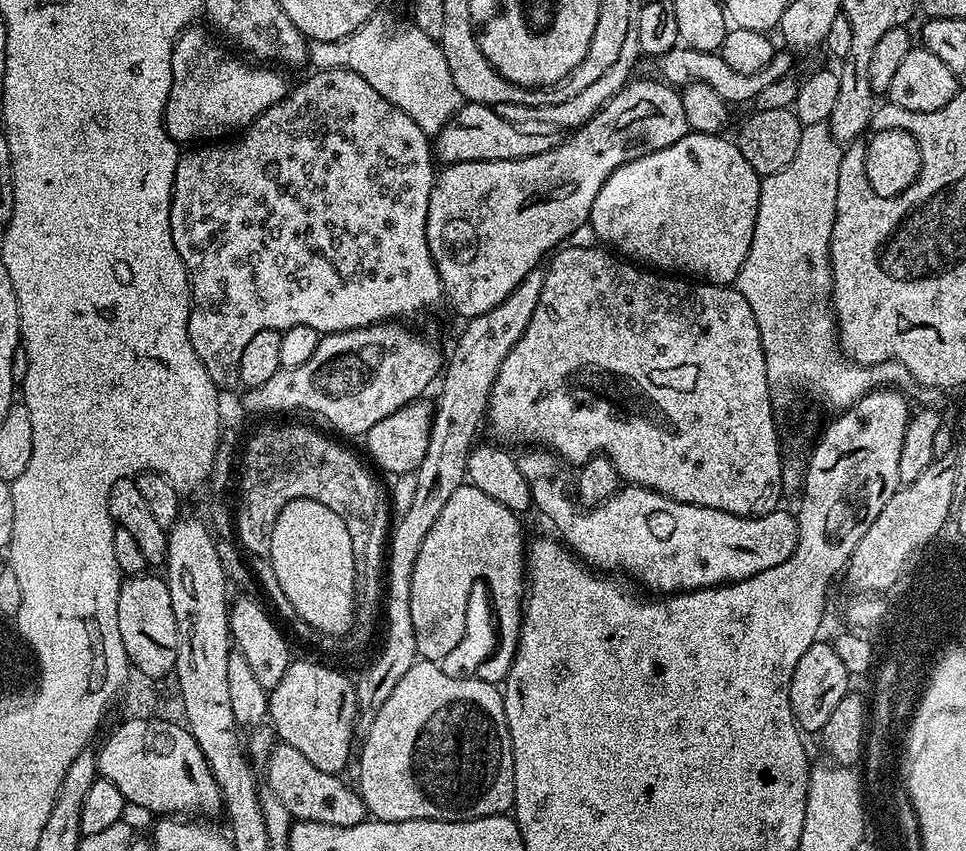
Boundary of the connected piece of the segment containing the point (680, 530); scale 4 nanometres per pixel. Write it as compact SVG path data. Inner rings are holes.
M539 446L529 447L521 452L524 453L519 453L518 463L522 476L530 486L535 511L548 516L549 522L560 531L559 539L585 565L605 574L623 574L637 585L645 584L649 593L692 592L696 588L715 588L721 584L731 584L734 580L745 580L754 574L762 574L762 570L770 570L770 566L786 562L786 558L790 558L790 554L794 554L796 549L796 516L784 512L785 510L777 510L765 516L735 516L722 510L683 504L649 488L635 486L621 487L606 502L597 504L594 508L585 508L574 495L574 476L569 465L555 452Z

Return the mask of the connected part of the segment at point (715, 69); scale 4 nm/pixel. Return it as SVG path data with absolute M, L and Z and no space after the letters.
M677 46L669 50L665 56L659 57L658 64L661 72L659 75L673 86L706 82L706 86L713 88L728 105L736 106L736 104L746 103L747 100L748 103L755 101L760 92L766 90L766 86L785 79L791 73L788 71L792 68L791 54L793 53L788 52L777 51L769 64L762 70L758 70L758 74L738 74L738 70L730 70L730 66L726 66L724 59L717 53Z

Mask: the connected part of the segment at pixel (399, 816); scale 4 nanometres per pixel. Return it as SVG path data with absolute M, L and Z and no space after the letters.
M421 659L421 660L420 660L420 661L419 661L419 662L417 662L417 663L415 663L415 664L412 664L412 665L411 665L411 666L410 666L410 670L408 670L408 671L407 671L407 672L406 672L406 674L404 674L404 675L403 675L403 676L402 676L402 678L401 678L401 679L400 679L400 681L399 681L399 682L398 682L398 686L394 686L394 690L393 690L393 691L392 691L392 693L391 693L391 694L390 694L390 698L386 698L386 702L385 702L385 703L384 703L384 704L383 704L383 706L381 706L381 708L380 708L380 709L379 709L379 711L377 711L377 712L376 712L376 714L375 714L375 716L374 716L374 717L373 717L373 718L372 718L372 719L371 719L371 722L370 722L370 724L372 724L372 726L371 726L371 727L370 727L370 728L369 728L369 730L368 730L368 738L367 738L367 739L366 739L366 740L365 740L365 742L364 742L364 750L363 750L363 751L362 751L362 752L361 752L361 754L360 754L360 751L359 751L359 754L358 754L358 760L359 760L359 756L360 756L360 784L359 784L359 783L358 783L358 791L359 791L359 793L360 793L360 797L361 797L361 798L363 798L363 800L364 800L364 805L365 805L365 806L367 806L367 807L368 807L368 816L369 816L369 817L372 817L372 818L375 818L375 819L378 819L378 820L393 820L393 821L394 821L394 822L406 822L406 821L407 821L407 820L449 820L449 821L450 821L450 822L462 822L462 821L463 821L463 820L473 820L473 819L474 819L474 818L486 818L486 817L487 817L487 816L498 816L498 815L501 815L501 814L504 814L504 813L507 813L507 812L508 812L508 811L509 811L509 809L511 809L511 808L512 808L512 803L513 803L513 802L514 802L514 754L513 754L513 753L512 753L512 743L511 743L511 742L510 742L510 730L509 730L509 729L508 729L508 723L507 723L507 722L506 722L506 710L505 710L505 709L504 709L504 693L503 693L503 691L501 691L501 689L500 689L500 688L499 688L499 687L497 687L497 685L495 685L495 684L491 684L491 683L490 683L490 682L482 682L482 681L481 681L481 680L478 680L478 679L475 679L475 678L469 678L469 680L455 680L455 678L454 678L454 677L452 677L452 676L451 676L451 674L450 674L450 673L448 673L448 672L443 672L443 670L442 670L442 669L440 669L440 668L443 668L443 667L441 667L441 665L440 665L440 664L439 664L439 663L436 663L436 662L433 662L433 661L431 661L431 660L426 660L426 659Z

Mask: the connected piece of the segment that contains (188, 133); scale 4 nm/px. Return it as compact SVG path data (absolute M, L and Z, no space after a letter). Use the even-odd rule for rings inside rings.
M196 27L185 28L172 51L172 85L164 111L164 129L180 146L188 146L184 144L191 140L220 142L235 137L290 91L283 71L231 56L207 27Z

